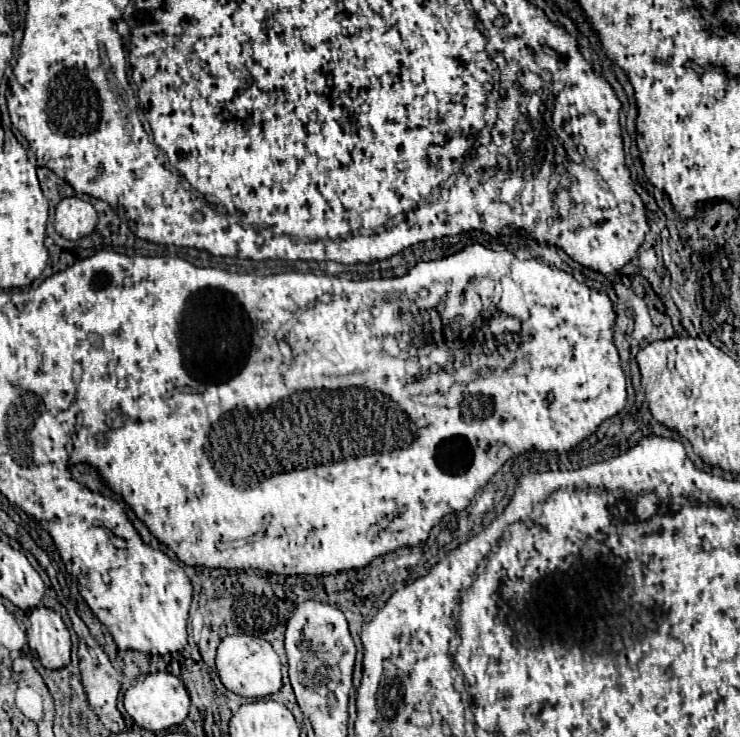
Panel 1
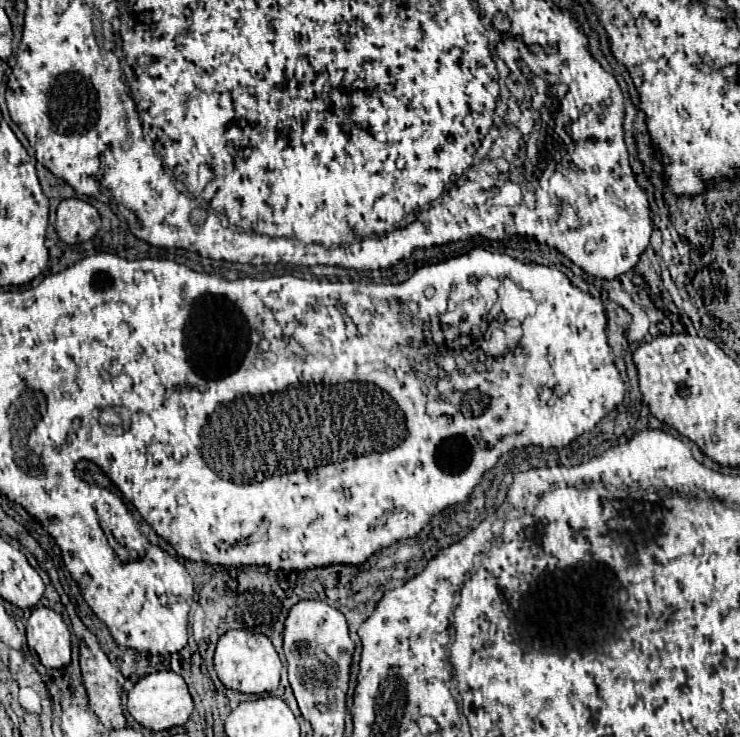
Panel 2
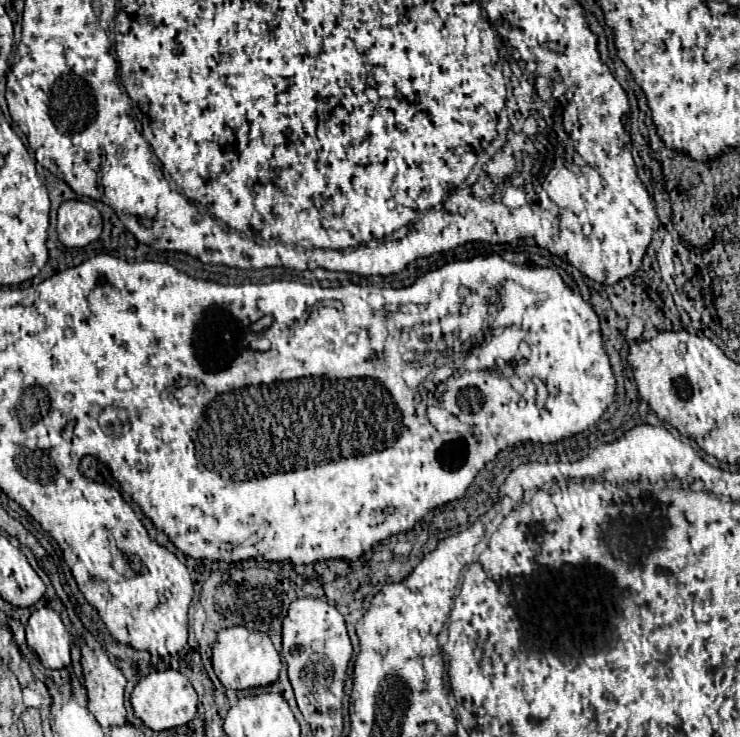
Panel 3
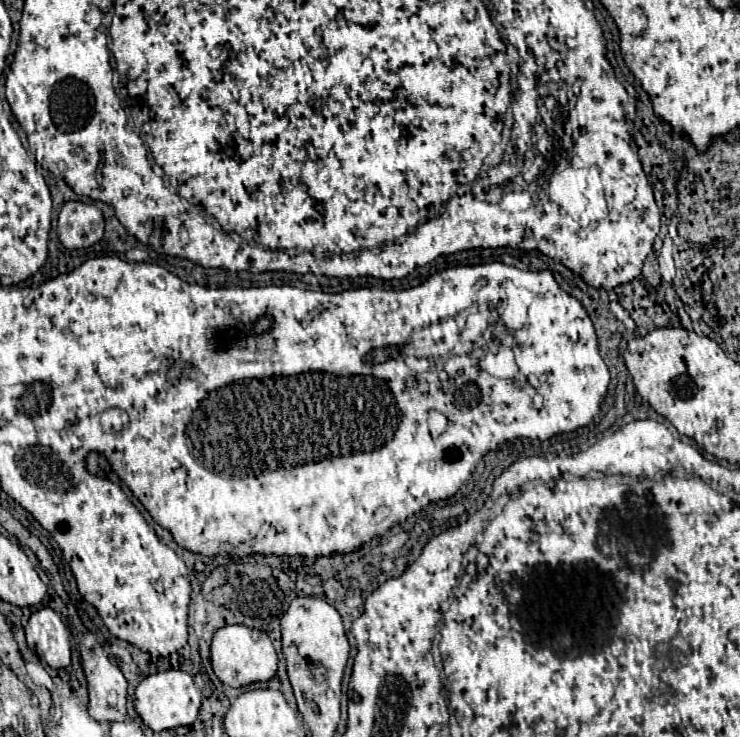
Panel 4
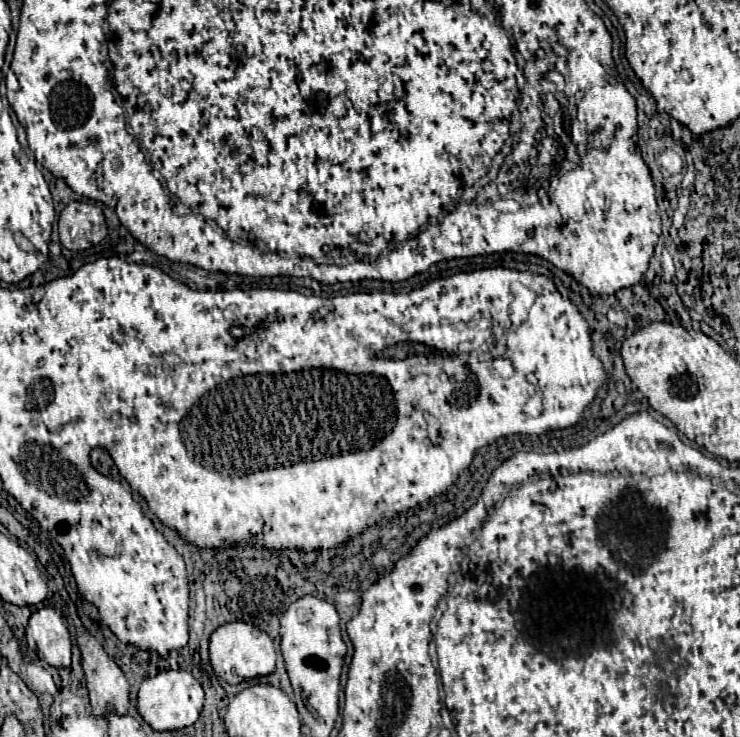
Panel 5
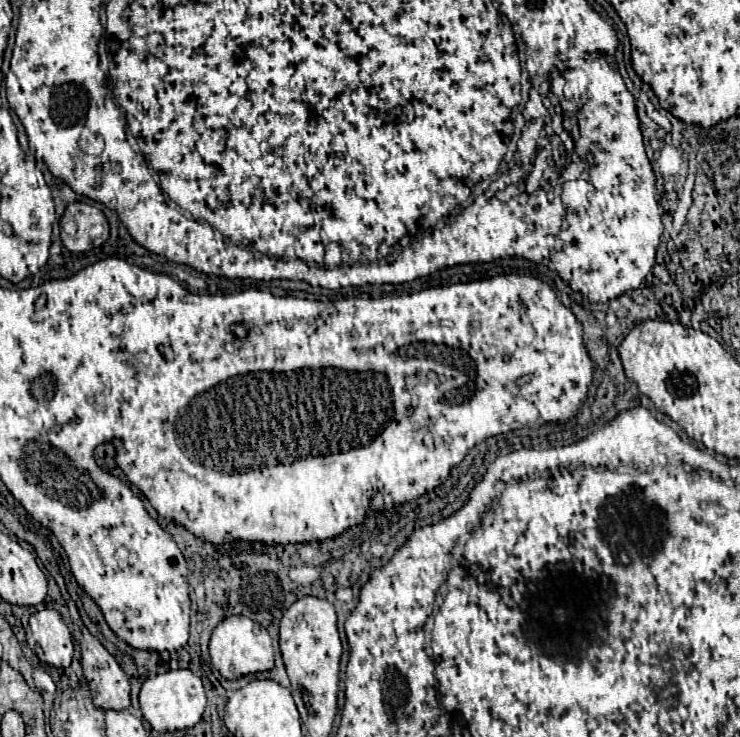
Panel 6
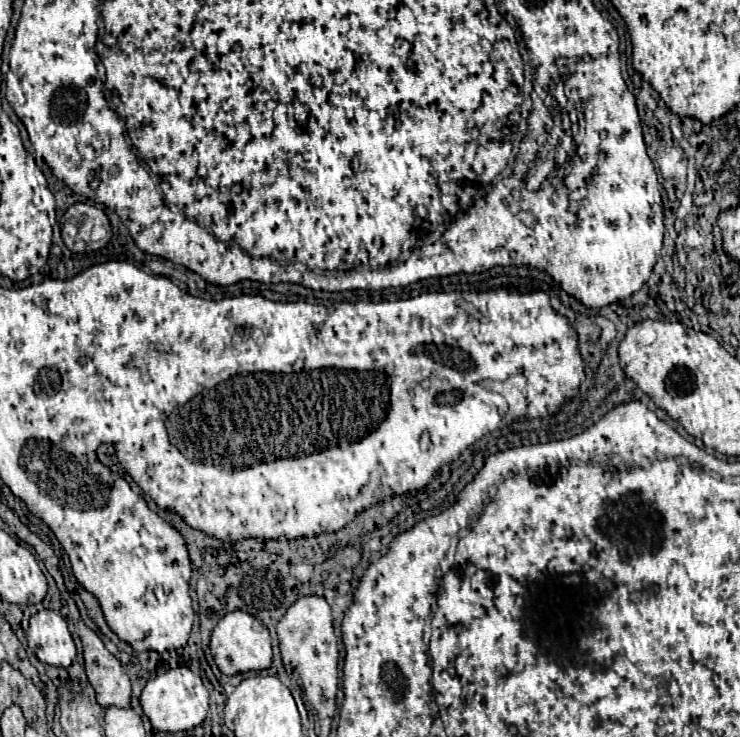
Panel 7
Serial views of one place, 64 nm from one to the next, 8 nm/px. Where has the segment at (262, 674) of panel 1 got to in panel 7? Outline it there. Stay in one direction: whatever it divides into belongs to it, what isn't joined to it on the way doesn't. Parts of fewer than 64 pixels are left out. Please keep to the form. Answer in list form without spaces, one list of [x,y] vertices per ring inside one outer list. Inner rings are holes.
[[[240,610],[226,614],[216,624],[216,628],[212,630],[212,638],[210,638],[210,652],[212,652],[216,666],[226,676],[234,676],[238,672],[250,672],[250,670],[258,672],[258,670],[272,666],[272,644],[270,644],[268,628],[264,628],[264,624],[256,620],[254,616],[240,612]]]

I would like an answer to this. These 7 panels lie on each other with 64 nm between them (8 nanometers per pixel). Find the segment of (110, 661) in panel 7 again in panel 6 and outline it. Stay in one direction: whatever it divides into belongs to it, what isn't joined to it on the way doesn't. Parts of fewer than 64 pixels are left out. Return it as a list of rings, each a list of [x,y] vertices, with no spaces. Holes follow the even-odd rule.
[[[85,627],[74,628],[74,632],[81,630],[78,644],[82,650],[82,668],[92,692],[94,706],[102,710],[130,708],[130,682],[120,664]]]

